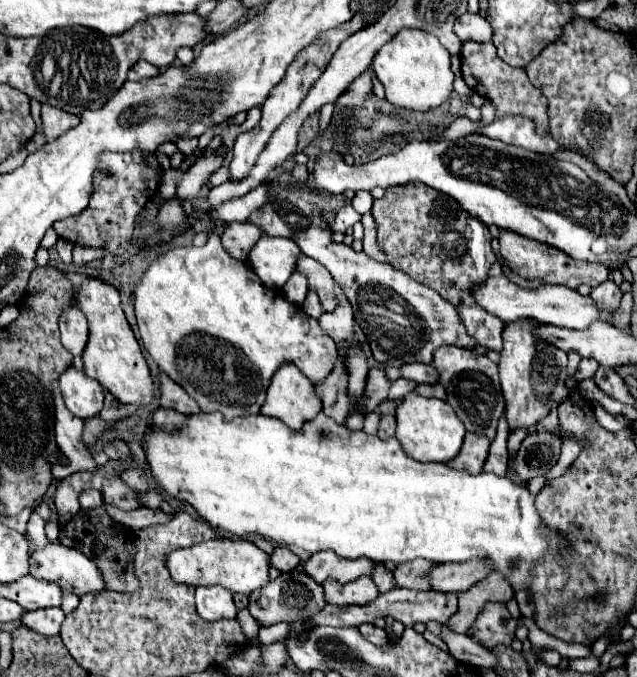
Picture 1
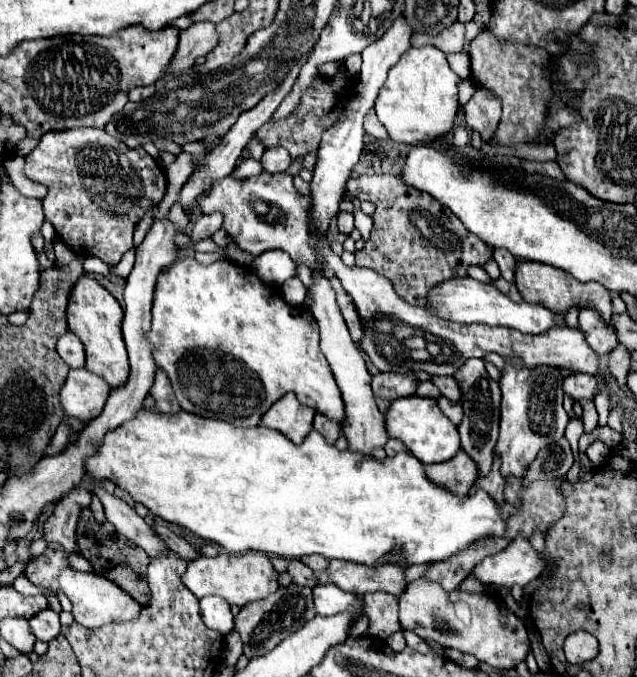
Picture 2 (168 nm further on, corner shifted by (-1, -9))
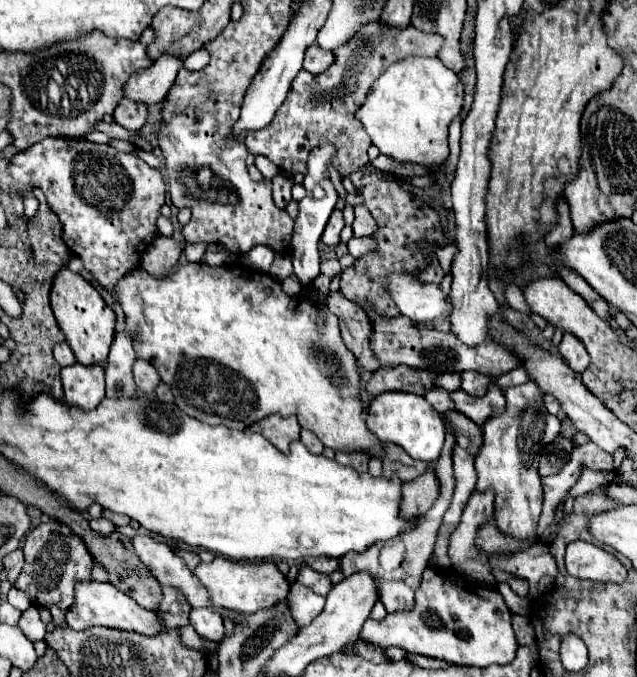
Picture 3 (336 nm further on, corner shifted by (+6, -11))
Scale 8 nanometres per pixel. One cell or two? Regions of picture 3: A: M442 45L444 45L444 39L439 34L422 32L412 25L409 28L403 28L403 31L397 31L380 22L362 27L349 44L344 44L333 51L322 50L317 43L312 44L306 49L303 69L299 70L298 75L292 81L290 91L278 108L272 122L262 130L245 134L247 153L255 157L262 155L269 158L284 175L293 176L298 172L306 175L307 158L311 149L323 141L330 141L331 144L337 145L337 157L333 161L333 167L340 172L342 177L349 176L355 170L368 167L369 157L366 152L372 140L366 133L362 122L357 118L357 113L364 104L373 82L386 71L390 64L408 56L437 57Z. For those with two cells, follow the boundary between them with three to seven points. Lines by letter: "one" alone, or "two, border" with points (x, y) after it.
A: two, border (333, 51), (333, 62), (320, 74), (315, 75), (303, 69)

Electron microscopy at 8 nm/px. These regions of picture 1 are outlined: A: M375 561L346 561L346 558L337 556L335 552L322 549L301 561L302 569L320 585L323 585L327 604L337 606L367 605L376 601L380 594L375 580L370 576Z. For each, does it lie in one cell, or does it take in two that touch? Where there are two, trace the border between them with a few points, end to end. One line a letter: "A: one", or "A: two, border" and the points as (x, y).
A: two, border (369, 576), (362, 575), (354, 580), (343, 583), (328, 578), (322, 584)

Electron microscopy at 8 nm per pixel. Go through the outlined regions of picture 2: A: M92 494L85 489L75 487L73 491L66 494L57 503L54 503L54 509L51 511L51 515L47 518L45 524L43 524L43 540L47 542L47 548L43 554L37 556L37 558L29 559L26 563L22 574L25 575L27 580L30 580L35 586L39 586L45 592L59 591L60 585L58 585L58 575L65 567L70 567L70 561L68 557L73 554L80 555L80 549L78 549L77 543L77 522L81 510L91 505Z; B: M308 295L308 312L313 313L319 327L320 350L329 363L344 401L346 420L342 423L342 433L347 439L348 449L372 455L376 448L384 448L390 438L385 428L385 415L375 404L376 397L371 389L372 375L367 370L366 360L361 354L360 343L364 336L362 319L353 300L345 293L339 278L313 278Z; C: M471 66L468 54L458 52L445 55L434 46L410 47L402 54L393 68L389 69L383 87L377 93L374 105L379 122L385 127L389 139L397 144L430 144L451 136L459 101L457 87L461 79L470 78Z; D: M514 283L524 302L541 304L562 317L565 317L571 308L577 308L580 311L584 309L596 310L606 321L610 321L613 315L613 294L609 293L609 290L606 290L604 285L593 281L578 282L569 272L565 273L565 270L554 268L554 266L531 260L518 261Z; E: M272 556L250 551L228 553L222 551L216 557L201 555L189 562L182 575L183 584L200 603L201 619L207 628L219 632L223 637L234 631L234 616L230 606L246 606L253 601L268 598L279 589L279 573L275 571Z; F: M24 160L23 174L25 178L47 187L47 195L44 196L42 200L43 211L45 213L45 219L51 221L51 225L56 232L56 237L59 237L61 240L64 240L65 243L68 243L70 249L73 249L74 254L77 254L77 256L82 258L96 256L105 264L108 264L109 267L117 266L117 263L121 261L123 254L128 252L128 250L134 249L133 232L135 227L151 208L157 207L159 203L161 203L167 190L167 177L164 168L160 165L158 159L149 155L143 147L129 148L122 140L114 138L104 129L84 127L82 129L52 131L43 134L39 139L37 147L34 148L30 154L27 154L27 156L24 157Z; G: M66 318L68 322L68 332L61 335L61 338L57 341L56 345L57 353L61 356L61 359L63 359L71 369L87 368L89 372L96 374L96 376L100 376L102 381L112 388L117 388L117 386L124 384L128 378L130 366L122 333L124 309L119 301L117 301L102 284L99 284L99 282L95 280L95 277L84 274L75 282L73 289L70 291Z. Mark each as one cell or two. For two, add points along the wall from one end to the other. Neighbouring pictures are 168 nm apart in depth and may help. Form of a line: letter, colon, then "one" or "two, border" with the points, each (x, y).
A: one
B: two, border (330, 280), (329, 284), (335, 295), (341, 317), (344, 320), (350, 337), (359, 345)
C: two, border (446, 55), (449, 66), (460, 79)
D: one
E: two, border (199, 599), (204, 595), (219, 595), (230, 605)
F: one
G: two, border (68, 331), (71, 331), (80, 340), (85, 355), (84, 367)

